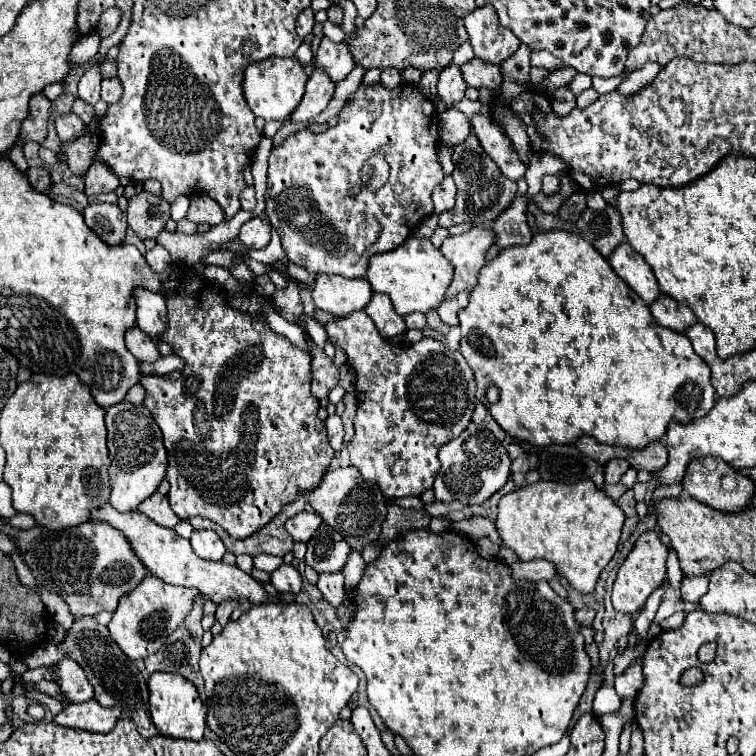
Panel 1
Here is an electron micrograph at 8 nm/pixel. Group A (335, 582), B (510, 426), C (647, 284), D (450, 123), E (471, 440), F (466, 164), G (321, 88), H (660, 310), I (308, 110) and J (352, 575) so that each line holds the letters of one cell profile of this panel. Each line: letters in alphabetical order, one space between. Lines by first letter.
A
B
C
D
E
F
G I
H
J

